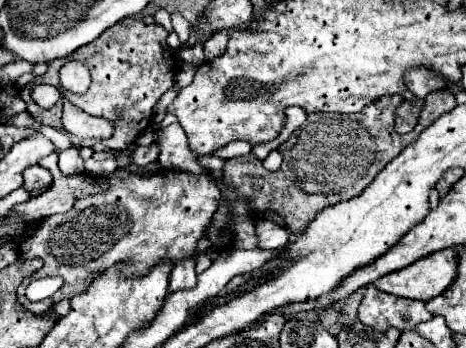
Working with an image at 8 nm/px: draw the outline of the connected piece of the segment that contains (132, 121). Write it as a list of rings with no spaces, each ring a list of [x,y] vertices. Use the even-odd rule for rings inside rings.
[[[123,18],[121,22],[117,22],[115,26],[105,30],[105,34],[101,34],[89,46],[81,46],[81,50],[75,50],[73,54],[69,54],[65,58],[57,58],[57,60],[49,62],[49,68],[43,76],[25,84],[21,90],[21,98],[27,102],[27,112],[37,122],[51,126],[51,128],[57,128],[63,134],[67,132],[61,124],[63,100],[59,100],[53,108],[45,110],[45,108],[39,108],[35,104],[35,100],[31,98],[31,90],[35,88],[35,84],[51,84],[51,86],[59,88],[59,92],[65,98],[69,98],[71,104],[79,106],[87,114],[107,118],[109,122],[113,122],[113,136],[111,138],[77,140],[75,136],[67,134],[75,146],[93,146],[93,148],[103,148],[103,150],[123,150],[123,148],[133,146],[135,140],[149,128],[149,124],[153,120],[153,108],[155,108],[157,100],[161,98],[161,94],[175,84],[173,80],[175,80],[175,74],[179,68],[179,60],[177,60],[177,52],[167,46],[167,42],[165,42],[167,36],[168,32],[163,26],[145,24],[143,20],[135,20],[135,18]],[[67,60],[79,60],[89,68],[91,86],[89,86],[87,94],[73,94],[61,86],[59,68],[63,64],[67,64]],[[115,108],[123,110],[123,118],[111,118],[111,110],[115,110]]]

